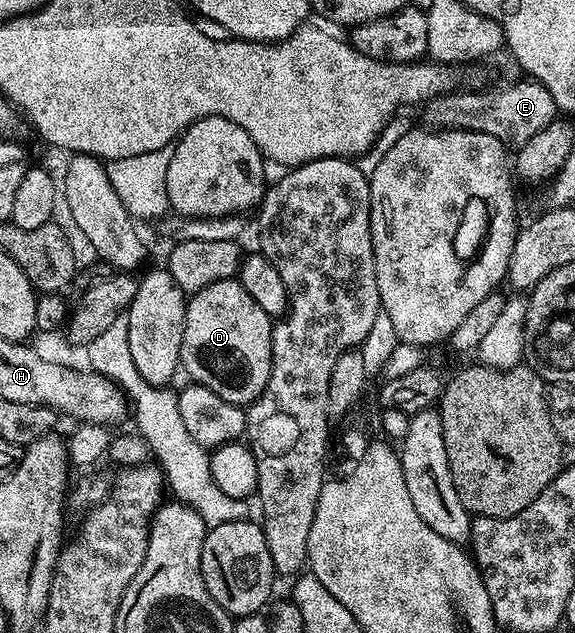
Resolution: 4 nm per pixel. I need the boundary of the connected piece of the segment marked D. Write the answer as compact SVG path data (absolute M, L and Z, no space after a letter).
M228 278L207 284L187 302L180 365L196 385L211 388L215 396L223 396L231 404L248 407L271 376L273 323L274 319L247 296L240 282Z

